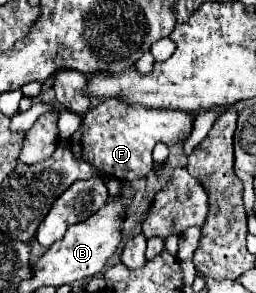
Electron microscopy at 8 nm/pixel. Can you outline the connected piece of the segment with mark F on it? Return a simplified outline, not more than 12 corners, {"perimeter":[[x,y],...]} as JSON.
{"perimeter":[[93,106],[73,156],[119,180],[151,172],[157,142],[187,140],[187,112]]}

